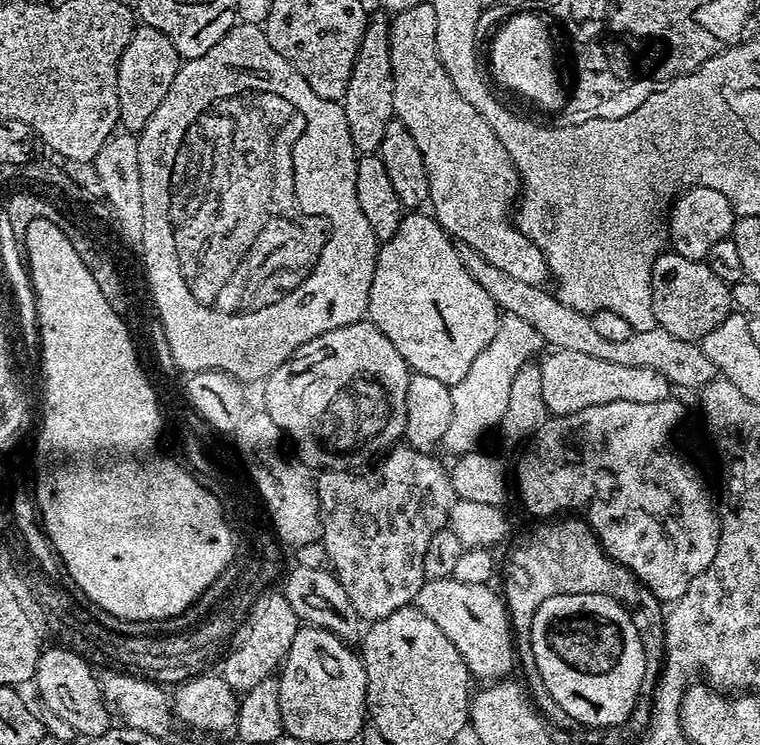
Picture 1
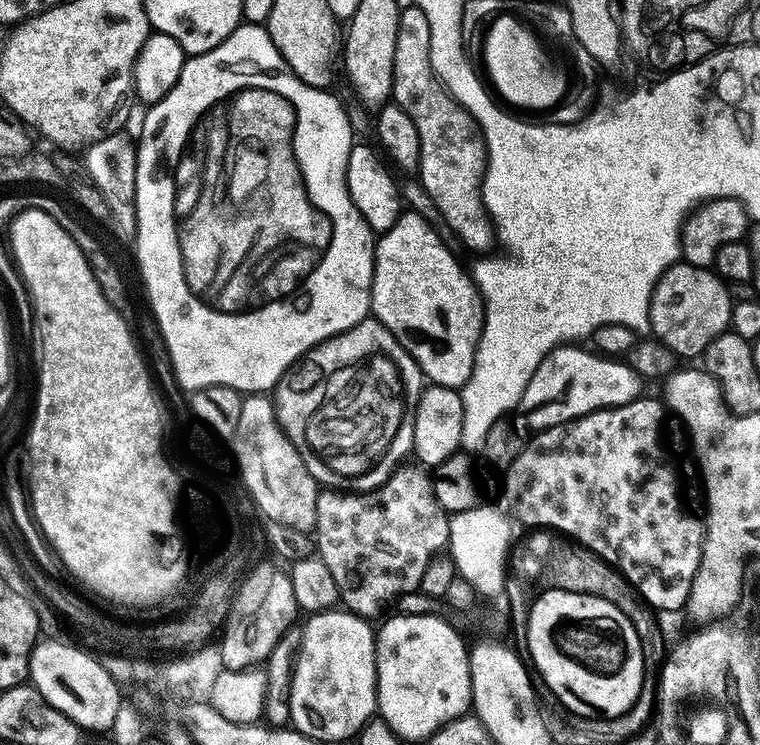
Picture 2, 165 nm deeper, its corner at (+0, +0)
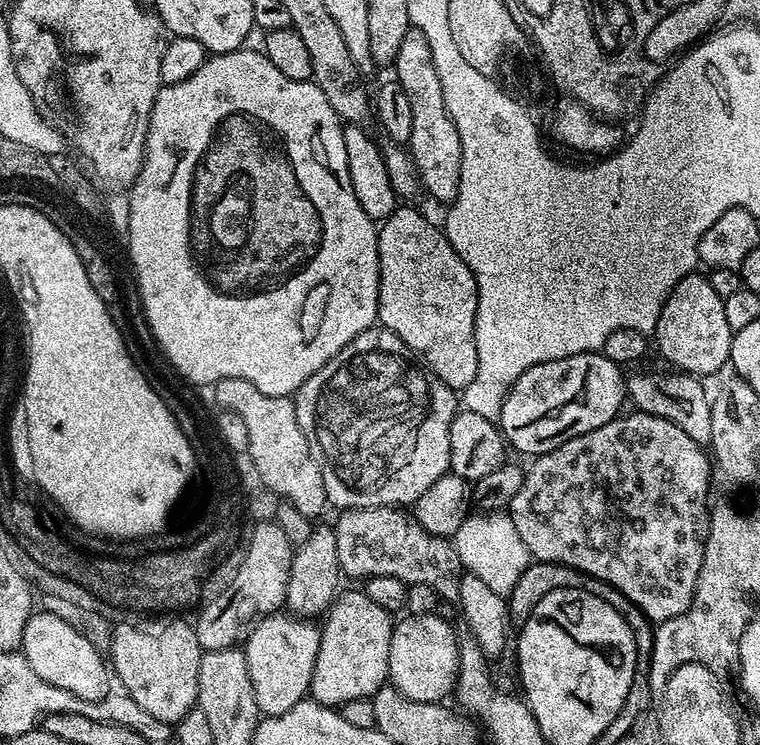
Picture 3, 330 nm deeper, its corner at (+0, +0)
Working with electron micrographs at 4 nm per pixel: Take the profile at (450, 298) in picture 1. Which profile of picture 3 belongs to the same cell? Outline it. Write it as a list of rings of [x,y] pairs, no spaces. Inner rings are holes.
[[[397,207],[396,211],[383,221],[378,228],[378,254],[380,255],[380,306],[378,309],[378,320],[383,327],[389,328],[409,351],[415,354],[426,365],[428,371],[432,372],[449,388],[453,390],[463,390],[474,382],[474,374],[478,374],[478,350],[476,349],[476,307],[478,306],[478,294],[476,293],[476,275],[462,262],[462,258],[454,250],[447,235],[439,227],[436,228],[420,212],[415,212],[412,208]]]

